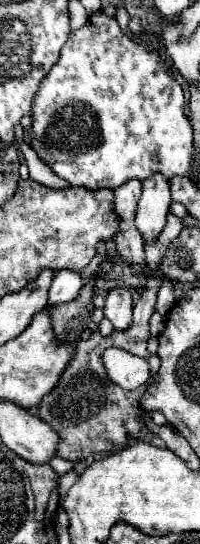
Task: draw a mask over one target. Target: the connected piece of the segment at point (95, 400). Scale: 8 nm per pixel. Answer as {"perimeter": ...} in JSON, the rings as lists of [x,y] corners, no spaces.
{"perimeter":[[[168,213],[166,227],[160,231],[160,235],[154,241],[144,245],[146,263],[154,273],[148,277],[148,285],[140,293],[132,325],[124,331],[112,331],[108,337],[102,337],[100,331],[94,331],[88,341],[78,341],[76,353],[72,355],[68,367],[64,369],[58,385],[48,395],[44,395],[40,405],[36,407],[36,415],[44,423],[48,423],[60,437],[58,451],[56,451],[58,457],[62,457],[66,461],[82,461],[82,459],[96,455],[96,453],[108,453],[108,451],[114,451],[116,447],[120,449],[120,447],[126,447],[128,441],[132,437],[136,437],[138,431],[142,429],[142,407],[140,407],[142,389],[134,389],[134,391],[126,391],[122,387],[116,389],[112,385],[110,377],[106,375],[106,369],[102,367],[102,353],[108,347],[120,347],[132,355],[146,359],[154,373],[158,371],[160,359],[154,355],[149,355],[146,351],[146,341],[150,337],[148,321],[150,321],[150,315],[154,311],[158,287],[162,283],[162,279],[158,275],[158,263],[162,261],[166,247],[170,245],[170,241],[174,241],[178,237],[182,227],[184,227],[184,223],[174,213]]]}

